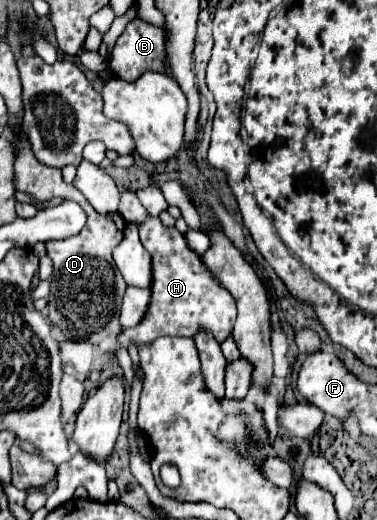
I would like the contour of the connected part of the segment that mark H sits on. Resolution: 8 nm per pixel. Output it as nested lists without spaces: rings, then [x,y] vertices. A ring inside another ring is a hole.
[[[125,189],[121,193],[119,214],[126,222],[139,223],[141,243],[153,259],[153,295],[149,309],[137,327],[119,335],[119,345],[127,347],[131,341],[137,345],[151,343],[161,335],[193,337],[199,329],[209,329],[221,343],[233,331],[237,317],[237,307],[231,293],[227,293],[227,289],[221,287],[215,277],[211,277],[207,267],[201,263],[201,257],[191,251],[191,247],[185,243],[185,237],[175,227],[163,225],[159,217],[149,215],[149,211],[141,207],[135,189]]]

